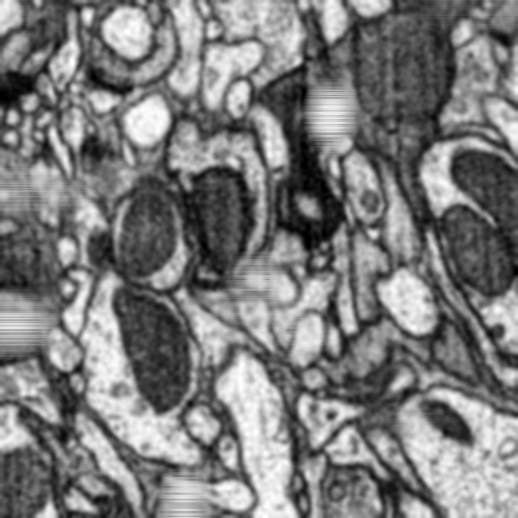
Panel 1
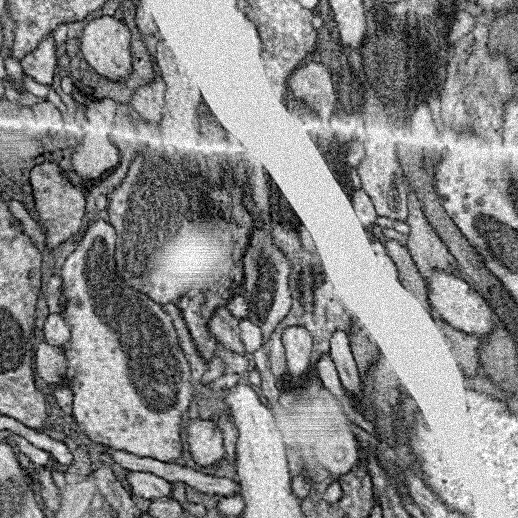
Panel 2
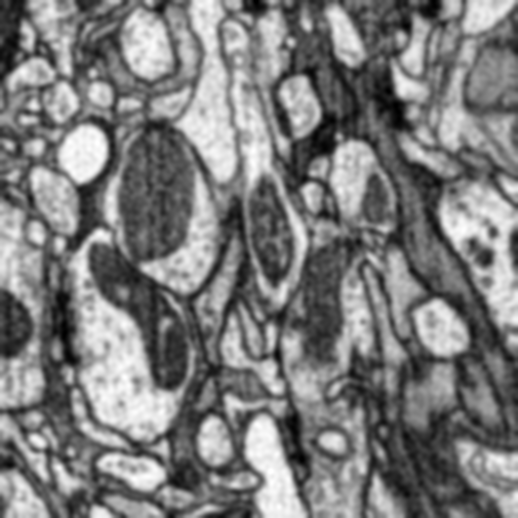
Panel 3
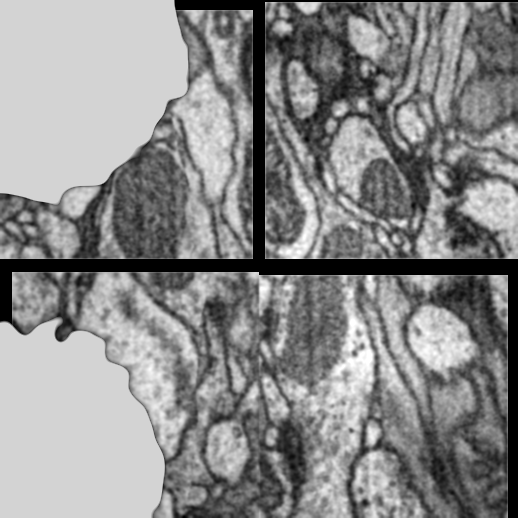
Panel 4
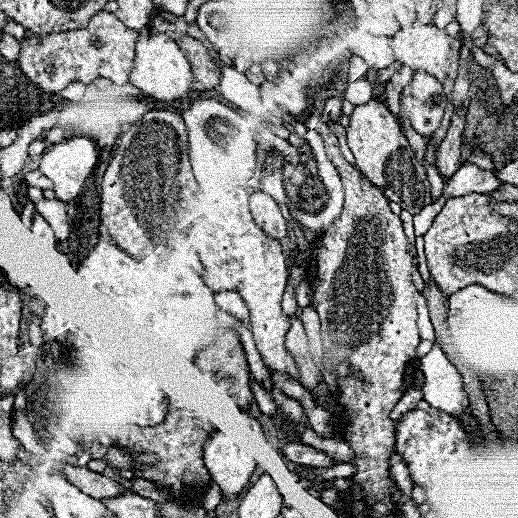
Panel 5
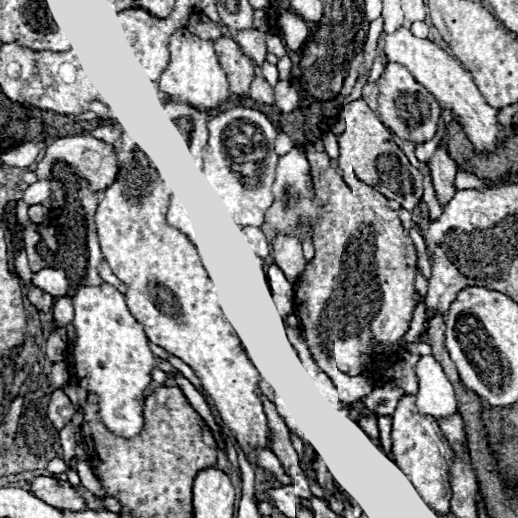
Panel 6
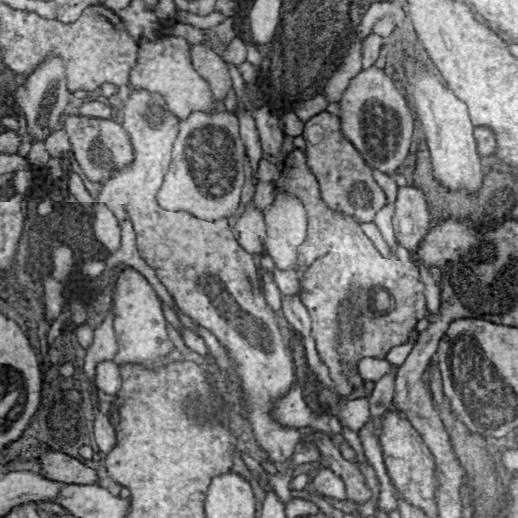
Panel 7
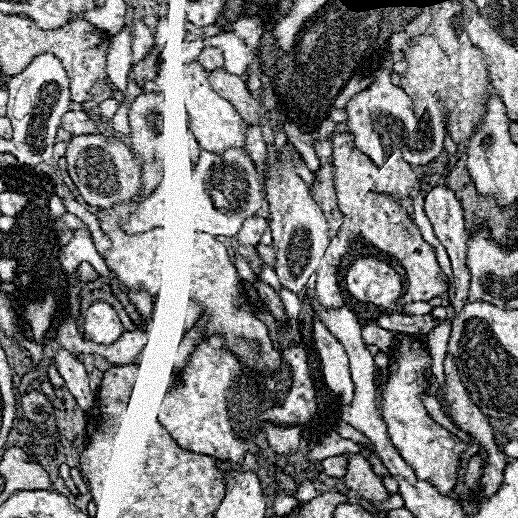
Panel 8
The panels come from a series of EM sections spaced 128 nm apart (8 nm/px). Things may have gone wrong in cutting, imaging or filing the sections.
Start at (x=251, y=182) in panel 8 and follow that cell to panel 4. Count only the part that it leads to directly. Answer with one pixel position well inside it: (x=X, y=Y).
(x=205, y=112)

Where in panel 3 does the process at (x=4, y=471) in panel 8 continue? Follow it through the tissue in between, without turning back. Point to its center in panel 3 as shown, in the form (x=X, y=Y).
(x=148, y=513)

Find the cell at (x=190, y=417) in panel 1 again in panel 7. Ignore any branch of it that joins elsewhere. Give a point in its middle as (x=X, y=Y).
(x=231, y=505)

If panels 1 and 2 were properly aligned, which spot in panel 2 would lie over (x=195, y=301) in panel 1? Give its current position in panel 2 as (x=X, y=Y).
(x=183, y=314)

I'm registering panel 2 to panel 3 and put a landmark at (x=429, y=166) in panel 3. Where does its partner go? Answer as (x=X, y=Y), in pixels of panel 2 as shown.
(x=447, y=160)

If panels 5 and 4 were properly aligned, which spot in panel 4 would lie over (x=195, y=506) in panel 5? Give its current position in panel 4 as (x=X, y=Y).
(x=195, y=511)

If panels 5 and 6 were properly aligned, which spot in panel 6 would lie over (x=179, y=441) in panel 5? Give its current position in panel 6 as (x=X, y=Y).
(x=164, y=463)

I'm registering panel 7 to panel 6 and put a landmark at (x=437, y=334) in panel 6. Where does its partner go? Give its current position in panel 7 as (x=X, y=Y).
(x=431, y=362)

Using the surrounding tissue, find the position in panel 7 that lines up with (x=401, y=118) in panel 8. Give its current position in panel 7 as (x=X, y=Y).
(x=377, y=97)

